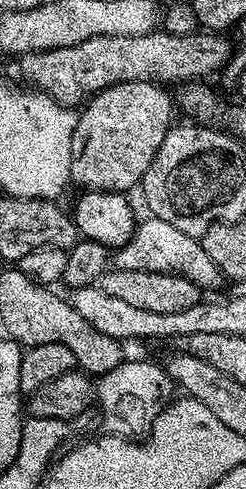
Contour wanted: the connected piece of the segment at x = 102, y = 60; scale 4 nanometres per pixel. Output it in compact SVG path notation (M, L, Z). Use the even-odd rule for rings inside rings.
M157 28L142 36L94 36L73 46L38 50L19 59L20 74L29 87L49 95L61 106L76 108L89 96L116 82L152 79L160 84L200 80L228 65L230 42L220 32L197 32L186 36L167 34Z

